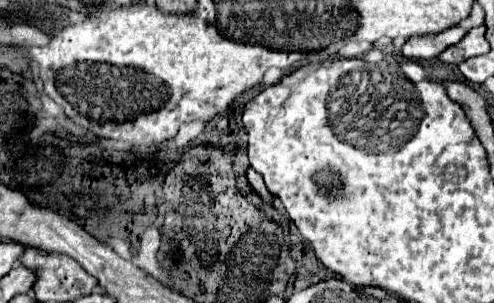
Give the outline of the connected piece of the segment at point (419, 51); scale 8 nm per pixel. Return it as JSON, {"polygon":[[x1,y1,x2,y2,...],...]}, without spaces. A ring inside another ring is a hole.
{"polygon":[[451,27,439,35,423,35,423,37,411,37,403,45,403,57,407,59,433,59,447,47,459,43,467,31,463,27]]}

